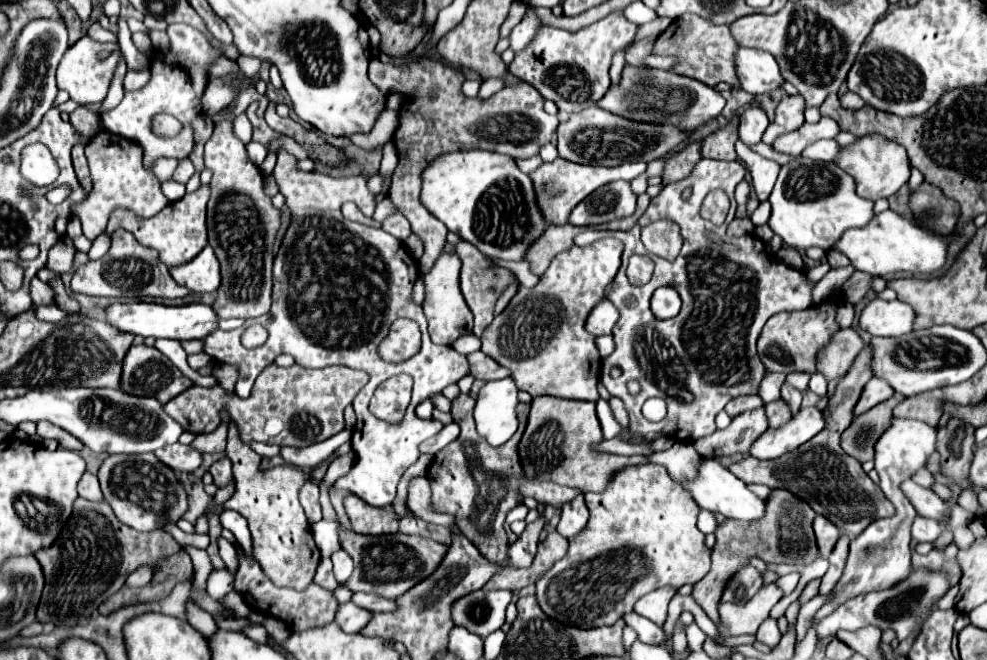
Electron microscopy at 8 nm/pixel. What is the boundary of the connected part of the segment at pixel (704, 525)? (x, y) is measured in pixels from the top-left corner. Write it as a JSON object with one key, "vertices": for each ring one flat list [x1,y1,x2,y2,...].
{"vertices":[[701,510,699,520,697,520,697,528,699,528,703,534,711,534,711,532,715,532,715,526,717,526,717,522,715,522,713,514,707,512,707,510]]}

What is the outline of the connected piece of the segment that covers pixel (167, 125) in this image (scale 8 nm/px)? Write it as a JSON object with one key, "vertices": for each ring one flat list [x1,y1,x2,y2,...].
{"vertices":[[161,114,161,116,155,116,153,130,157,134,161,134,161,136,173,136,173,134,177,134,181,130,181,126,179,126,179,122,175,118]]}

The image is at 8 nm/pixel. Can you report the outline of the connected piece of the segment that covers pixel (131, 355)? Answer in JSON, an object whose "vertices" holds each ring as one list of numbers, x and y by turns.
{"vertices":[[131,346,125,364,123,364,123,376,121,376,121,390,135,394,135,396,153,396,161,404,169,402,169,398,175,398,183,390,191,388,191,380,185,378,177,366,171,364,169,358,165,358,157,348,153,346]]}

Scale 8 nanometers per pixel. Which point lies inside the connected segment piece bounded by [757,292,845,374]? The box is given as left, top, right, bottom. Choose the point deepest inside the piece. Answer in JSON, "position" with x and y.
{"position":[790,340]}

